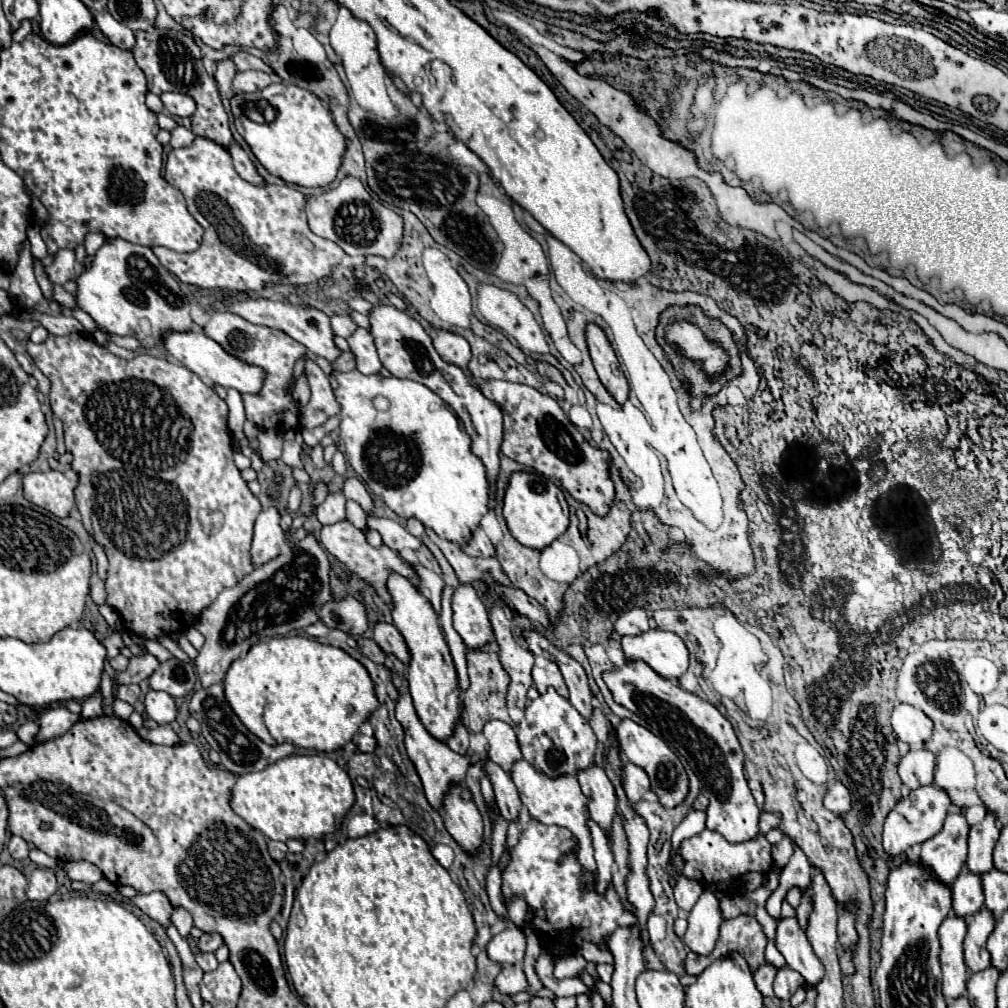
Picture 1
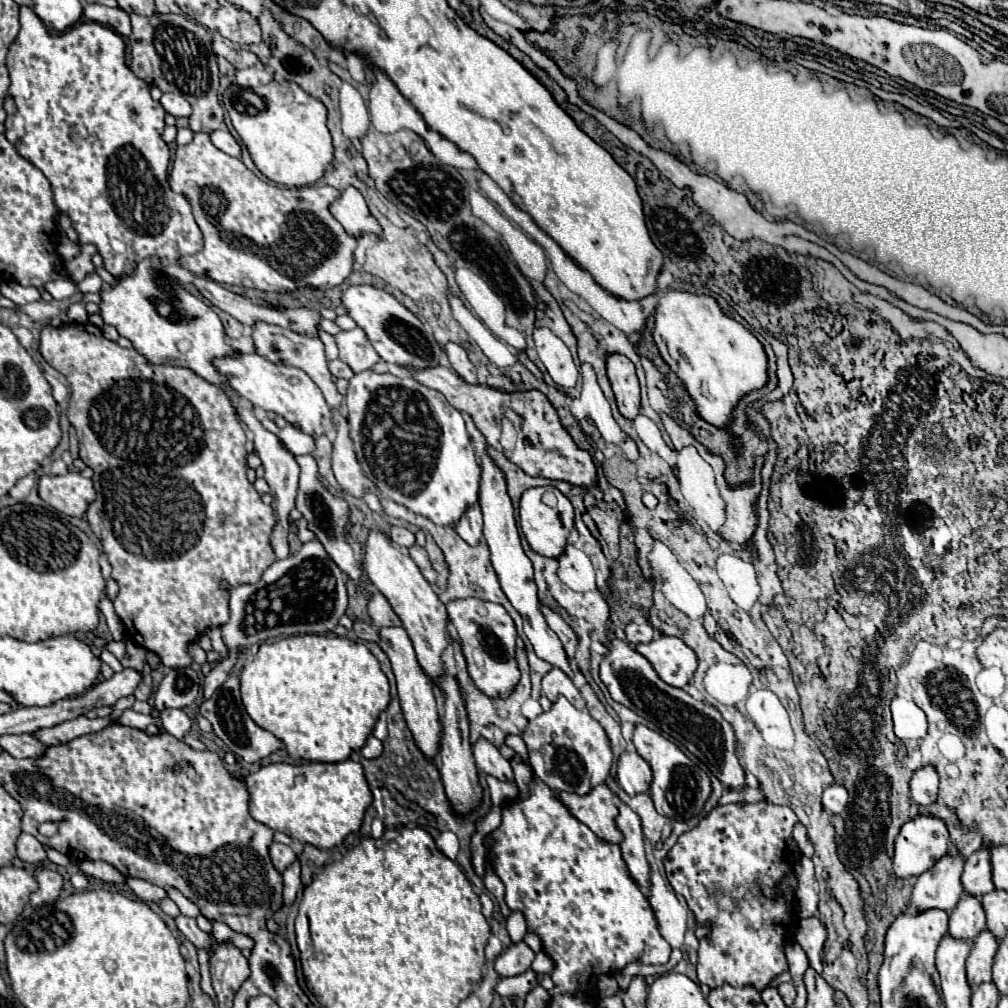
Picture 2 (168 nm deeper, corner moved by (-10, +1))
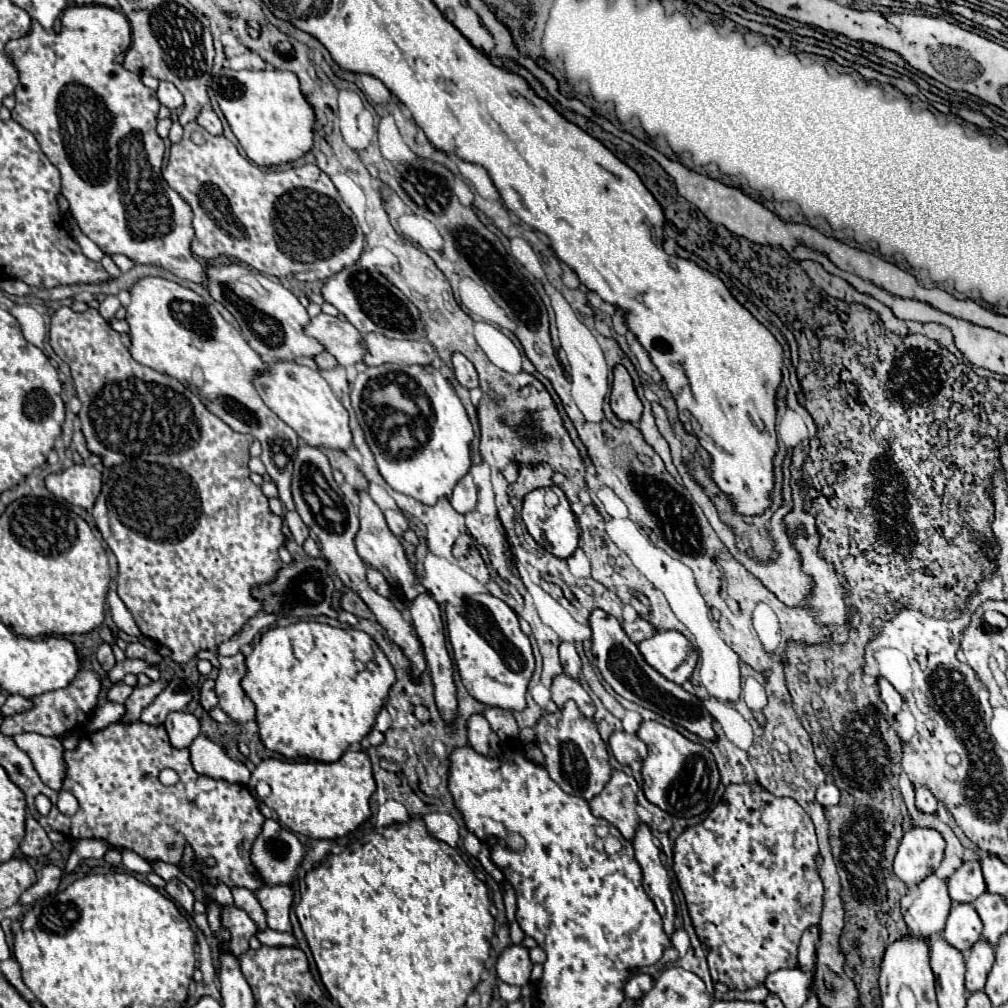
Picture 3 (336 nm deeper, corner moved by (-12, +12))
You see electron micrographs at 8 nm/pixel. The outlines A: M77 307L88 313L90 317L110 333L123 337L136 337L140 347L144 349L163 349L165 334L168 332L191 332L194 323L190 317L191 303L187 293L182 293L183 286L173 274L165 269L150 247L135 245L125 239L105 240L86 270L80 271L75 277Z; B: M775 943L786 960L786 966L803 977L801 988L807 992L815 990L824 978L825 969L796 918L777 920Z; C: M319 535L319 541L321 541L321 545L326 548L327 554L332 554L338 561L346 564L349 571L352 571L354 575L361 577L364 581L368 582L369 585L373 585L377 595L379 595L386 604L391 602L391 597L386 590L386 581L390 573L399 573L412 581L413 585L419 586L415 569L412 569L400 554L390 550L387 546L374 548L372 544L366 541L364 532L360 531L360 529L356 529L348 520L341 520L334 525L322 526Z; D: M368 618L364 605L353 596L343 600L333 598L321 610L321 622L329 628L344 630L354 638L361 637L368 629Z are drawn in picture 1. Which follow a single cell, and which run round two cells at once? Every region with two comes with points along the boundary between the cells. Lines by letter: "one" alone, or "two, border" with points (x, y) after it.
A: one
B: one
C: one
D: one

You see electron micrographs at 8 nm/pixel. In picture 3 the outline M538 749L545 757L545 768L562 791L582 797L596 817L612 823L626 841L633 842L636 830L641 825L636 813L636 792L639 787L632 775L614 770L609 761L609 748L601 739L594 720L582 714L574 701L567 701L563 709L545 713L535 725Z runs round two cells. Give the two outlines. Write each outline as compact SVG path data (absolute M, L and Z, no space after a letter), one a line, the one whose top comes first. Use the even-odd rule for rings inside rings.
M567 701L563 709L554 713L545 713L535 725L535 730L535 744L544 754L544 766L562 791L588 802L602 793L614 770L609 761L609 748L598 734L594 720L583 715L574 701Z
M613 770L610 781L591 801L589 807L596 817L612 823L626 841L633 842L636 830L641 825L636 813L636 792L639 787L632 775Z

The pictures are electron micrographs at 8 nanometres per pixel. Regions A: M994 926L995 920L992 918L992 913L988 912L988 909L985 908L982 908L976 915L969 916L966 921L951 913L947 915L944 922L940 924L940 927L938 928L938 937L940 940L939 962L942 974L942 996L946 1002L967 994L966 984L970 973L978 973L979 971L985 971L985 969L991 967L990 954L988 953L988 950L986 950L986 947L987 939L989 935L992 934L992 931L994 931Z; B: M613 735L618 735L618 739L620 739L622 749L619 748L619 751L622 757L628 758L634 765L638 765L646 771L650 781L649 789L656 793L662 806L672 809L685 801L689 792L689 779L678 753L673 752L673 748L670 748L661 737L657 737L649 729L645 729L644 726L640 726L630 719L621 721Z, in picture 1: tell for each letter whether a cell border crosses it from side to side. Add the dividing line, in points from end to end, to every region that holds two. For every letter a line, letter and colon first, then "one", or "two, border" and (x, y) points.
A: two, border (966, 921), (966, 934), (963, 938), (962, 949), (963, 961), (970, 972)
B: one

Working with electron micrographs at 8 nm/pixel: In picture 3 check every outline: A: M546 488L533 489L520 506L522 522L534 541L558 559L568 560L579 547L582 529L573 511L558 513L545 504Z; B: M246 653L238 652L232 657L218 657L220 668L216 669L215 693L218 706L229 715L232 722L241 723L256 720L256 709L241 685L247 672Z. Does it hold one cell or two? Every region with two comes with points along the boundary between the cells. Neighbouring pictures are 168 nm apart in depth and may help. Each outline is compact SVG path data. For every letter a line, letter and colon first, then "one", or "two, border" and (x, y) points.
A: one
B: one

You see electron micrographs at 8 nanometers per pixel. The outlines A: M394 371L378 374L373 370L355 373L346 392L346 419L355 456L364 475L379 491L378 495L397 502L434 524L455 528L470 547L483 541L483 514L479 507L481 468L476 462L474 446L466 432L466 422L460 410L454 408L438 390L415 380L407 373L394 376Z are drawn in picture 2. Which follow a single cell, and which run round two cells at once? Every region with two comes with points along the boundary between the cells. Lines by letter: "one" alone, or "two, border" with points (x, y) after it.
A: two, border (478, 504), (476, 503), (470, 507), (461, 516), (455, 528)

